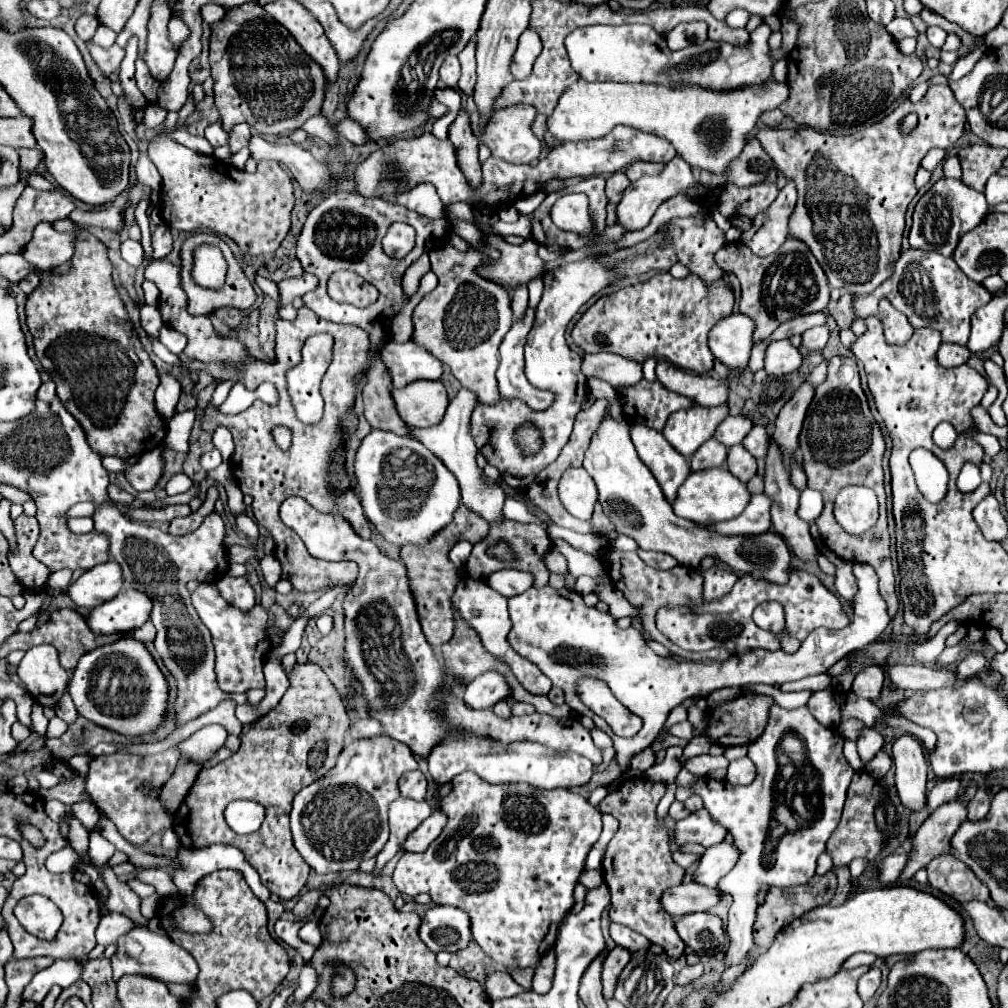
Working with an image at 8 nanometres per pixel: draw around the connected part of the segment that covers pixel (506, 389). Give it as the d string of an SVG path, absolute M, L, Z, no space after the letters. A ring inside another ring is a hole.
M528 307L524 317L514 321L510 331L500 343L500 367L496 371L498 387L504 397L520 397L526 401L534 411L548 409L554 403L552 391L536 389L528 383L524 375L524 353L522 347L526 343L526 335L532 329L536 309Z

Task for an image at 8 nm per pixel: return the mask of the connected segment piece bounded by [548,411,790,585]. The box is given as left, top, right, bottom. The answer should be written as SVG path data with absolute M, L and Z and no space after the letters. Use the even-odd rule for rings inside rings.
M606 411L602 417L602 423L598 425L594 439L586 451L584 457L584 467L596 481L598 493L600 493L600 505L604 513L612 519L616 525L614 531L610 531L604 537L594 537L594 535L574 535L568 533L566 529L560 529L556 525L548 527L548 535L552 539L560 537L566 543L570 543L574 549L584 551L584 553L598 553L602 547L612 545L620 533L630 535L632 539L638 541L640 549L646 551L662 551L678 559L680 565L696 569L700 561L706 555L722 559L732 571L748 573L758 579L766 579L772 583L786 583L788 581L788 569L790 569L790 551L784 543L784 539L778 533L762 533L762 535L738 535L738 537L722 537L716 535L708 529L698 527L694 521L682 519L672 511L672 505L666 501L658 481L646 469L638 455L636 449L630 441L630 425L626 421L618 421Z

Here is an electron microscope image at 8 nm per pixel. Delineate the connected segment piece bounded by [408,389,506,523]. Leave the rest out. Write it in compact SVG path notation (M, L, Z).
M460 389L458 395L450 401L444 419L438 425L428 427L428 429L408 427L408 431L410 431L410 437L420 441L424 447L428 447L456 475L456 479L460 483L460 489L462 489L462 503L470 511L474 511L476 515L480 515L488 523L502 523L506 519L504 511L502 511L504 501L506 501L506 493L504 493L502 485L490 481L484 475L484 471L476 465L478 449L476 449L474 439L470 435L470 415L472 415L472 411L476 407L476 401L478 401L478 397L474 395L474 391Z

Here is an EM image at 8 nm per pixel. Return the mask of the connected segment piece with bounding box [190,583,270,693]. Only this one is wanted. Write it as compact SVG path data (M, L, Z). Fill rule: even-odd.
M214 583L200 585L190 593L192 605L202 619L202 623L210 629L212 633L212 643L216 649L216 675L218 675L218 685L226 693L234 691L248 691L252 687L264 689L264 661L266 653L270 651L270 637L266 633L266 609L262 605L256 605L250 613L244 613L232 605L228 605L222 595L218 593Z

